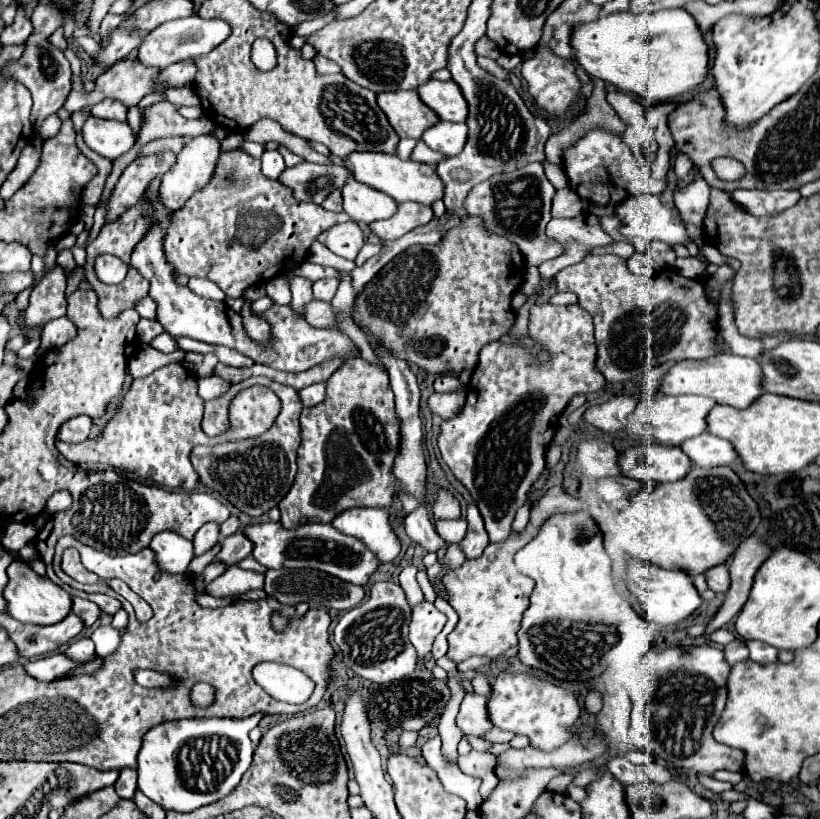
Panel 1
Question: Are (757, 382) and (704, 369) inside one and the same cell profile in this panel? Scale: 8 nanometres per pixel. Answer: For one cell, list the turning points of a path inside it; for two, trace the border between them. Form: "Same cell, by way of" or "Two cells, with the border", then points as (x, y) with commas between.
Same cell, by way of (730, 370)

